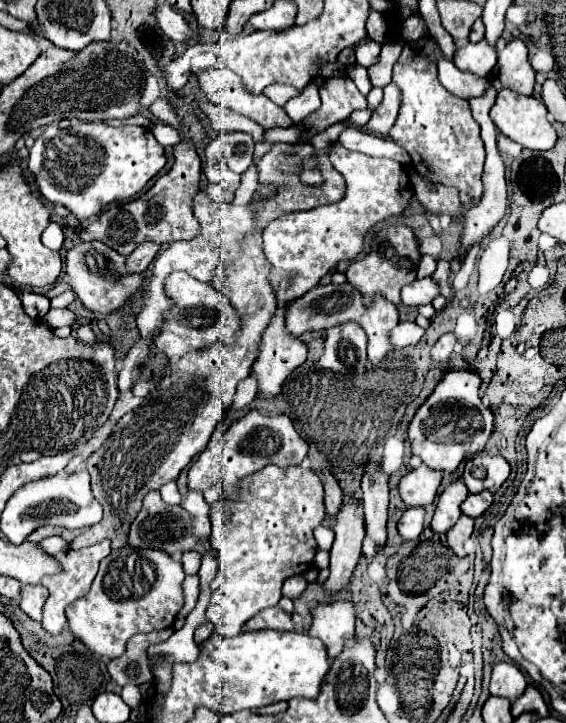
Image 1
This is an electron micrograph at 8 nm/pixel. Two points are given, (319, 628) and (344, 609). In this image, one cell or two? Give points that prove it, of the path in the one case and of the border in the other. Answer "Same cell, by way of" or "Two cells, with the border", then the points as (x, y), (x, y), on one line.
Same cell, by way of (331, 618)

